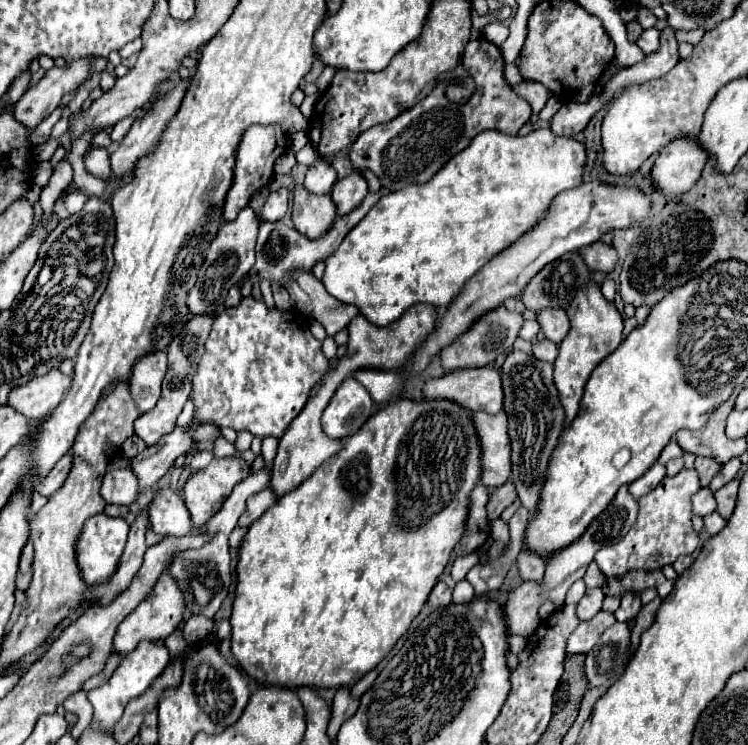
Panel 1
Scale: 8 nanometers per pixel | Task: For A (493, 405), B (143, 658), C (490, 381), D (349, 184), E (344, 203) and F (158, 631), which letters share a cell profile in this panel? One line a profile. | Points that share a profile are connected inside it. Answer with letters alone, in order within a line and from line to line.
A C
B
D E
F

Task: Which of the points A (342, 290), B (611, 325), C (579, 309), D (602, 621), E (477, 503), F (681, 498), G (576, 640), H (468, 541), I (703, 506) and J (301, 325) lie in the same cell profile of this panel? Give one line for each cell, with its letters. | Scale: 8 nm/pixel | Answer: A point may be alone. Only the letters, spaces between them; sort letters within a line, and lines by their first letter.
A
B C
D G
E H
F
I
J

